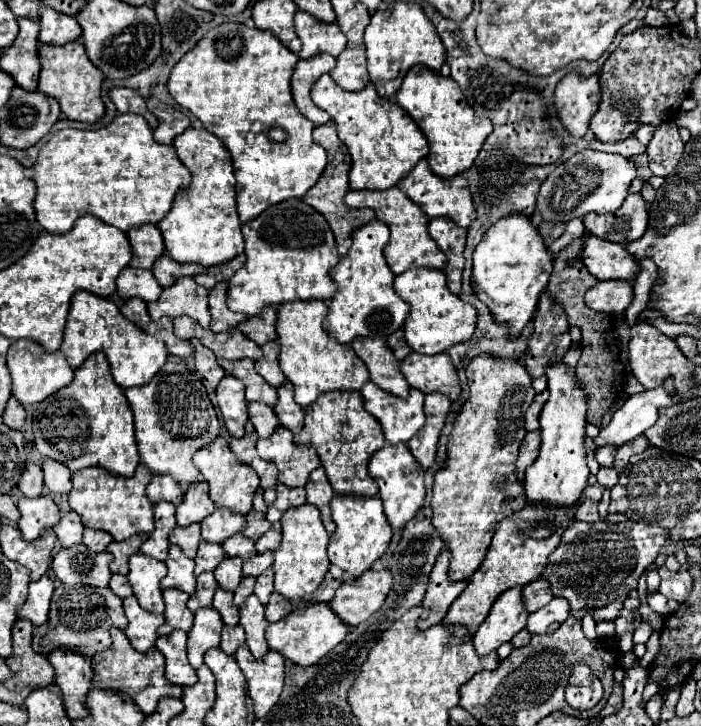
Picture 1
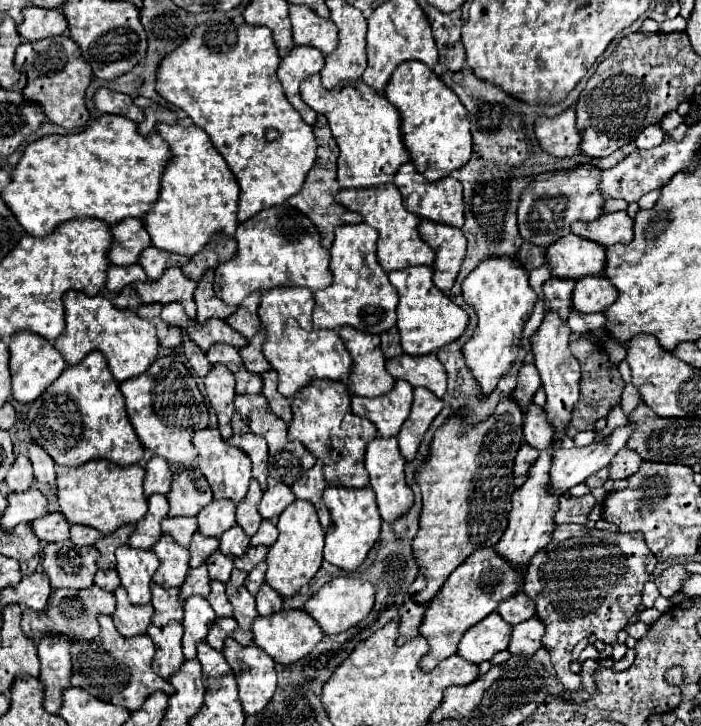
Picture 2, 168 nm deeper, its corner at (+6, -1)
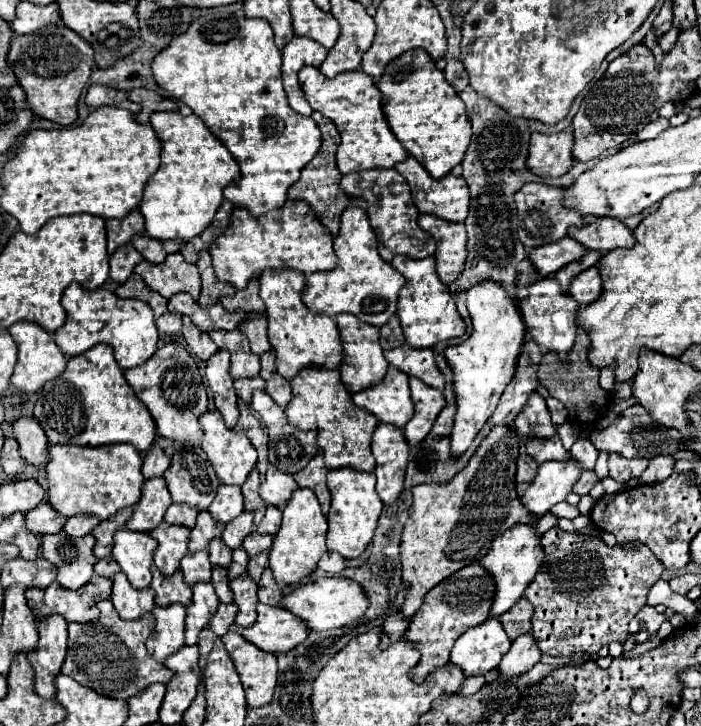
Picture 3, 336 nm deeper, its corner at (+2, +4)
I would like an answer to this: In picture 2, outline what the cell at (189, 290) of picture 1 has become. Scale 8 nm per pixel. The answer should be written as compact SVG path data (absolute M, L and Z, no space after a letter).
M167 268L163 272L163 276L155 282L145 282L145 284L135 284L137 294L141 296L143 304L169 304L169 302L177 302L185 308L187 316L191 320L195 320L195 300L193 300L193 292L197 288L197 282L189 280L181 268Z

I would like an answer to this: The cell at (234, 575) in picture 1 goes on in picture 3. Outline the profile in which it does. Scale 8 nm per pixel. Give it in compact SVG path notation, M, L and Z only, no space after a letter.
M213 539L209 543L209 553L211 553L211 563L213 565L229 567L229 563L231 563L231 549L225 547L225 543L221 543L221 539Z

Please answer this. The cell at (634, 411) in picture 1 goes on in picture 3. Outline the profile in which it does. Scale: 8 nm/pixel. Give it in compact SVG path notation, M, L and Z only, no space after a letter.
M569 459L569 463L557 463L549 461L539 465L539 471L531 483L531 487L521 497L523 507L531 515L543 515L547 513L555 503L565 501L565 497L571 493L575 481L581 475L581 467Z

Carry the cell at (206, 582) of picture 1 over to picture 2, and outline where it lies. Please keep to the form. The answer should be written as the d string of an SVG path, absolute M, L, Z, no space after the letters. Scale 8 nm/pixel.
M201 564L199 568L191 568L187 572L187 578L185 578L185 584L179 588L179 598L185 602L189 596L201 596L201 598L207 598L209 596L209 586L211 586L211 580L207 576L207 568L205 564Z

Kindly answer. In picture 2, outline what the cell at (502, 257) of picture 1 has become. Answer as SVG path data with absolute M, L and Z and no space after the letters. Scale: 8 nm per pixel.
M489 256L477 264L473 272L463 280L463 298L477 312L477 328L471 340L463 346L467 366L481 384L483 392L489 394L501 374L505 374L517 360L517 346L521 340L523 326L533 312L537 294L529 286L529 272L513 256Z

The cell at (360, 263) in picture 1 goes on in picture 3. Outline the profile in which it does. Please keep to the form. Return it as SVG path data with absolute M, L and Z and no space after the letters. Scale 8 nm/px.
M347 207L341 215L341 229L335 237L337 251L337 267L331 271L313 273L307 277L303 289L303 303L315 311L325 315L351 313L361 321L381 327L387 323L397 311L397 293L403 287L403 275L391 267L391 263L383 261L377 253L377 239L369 225L367 213L361 207Z

